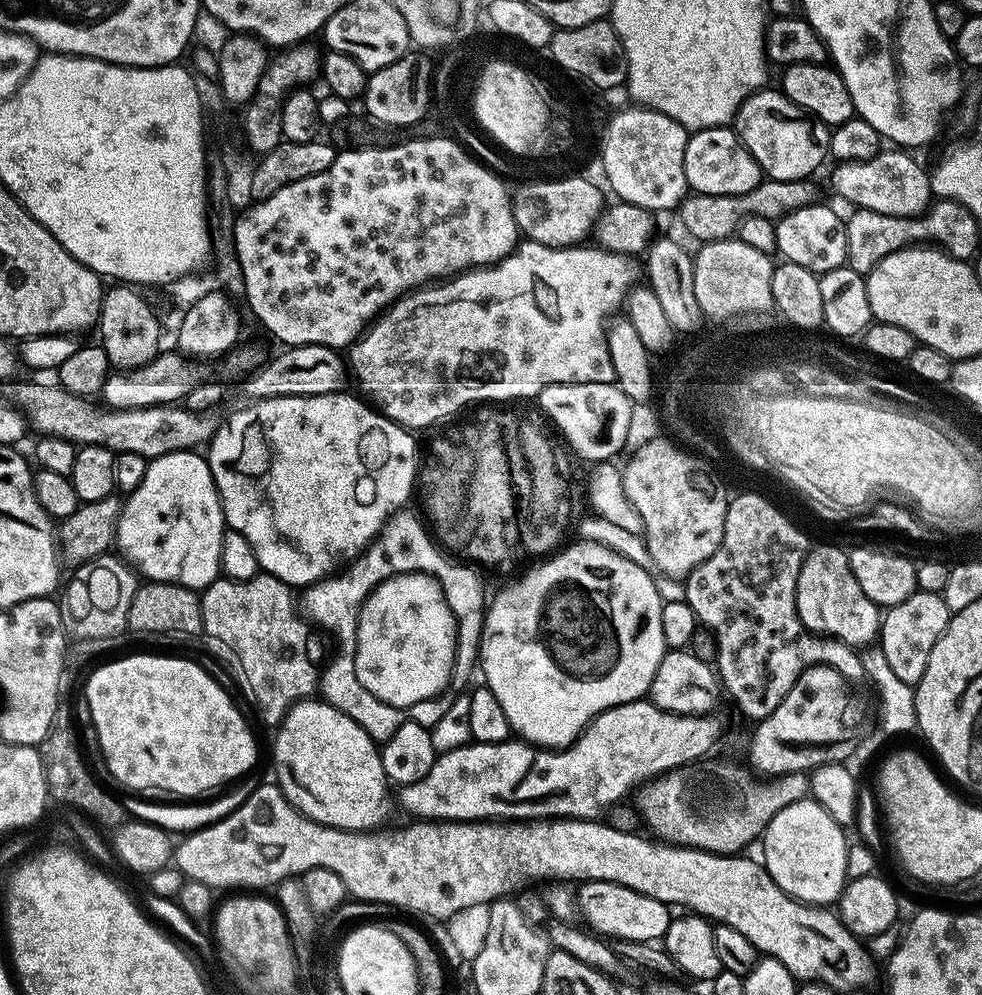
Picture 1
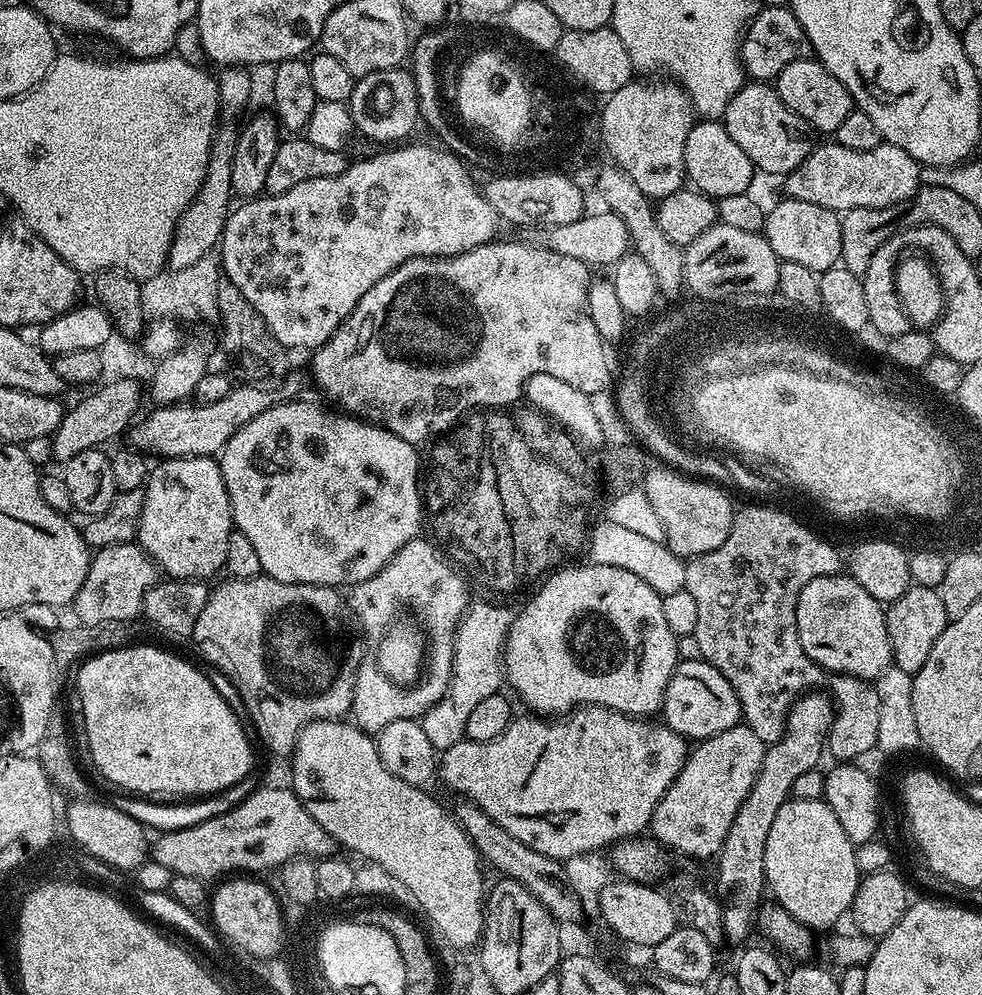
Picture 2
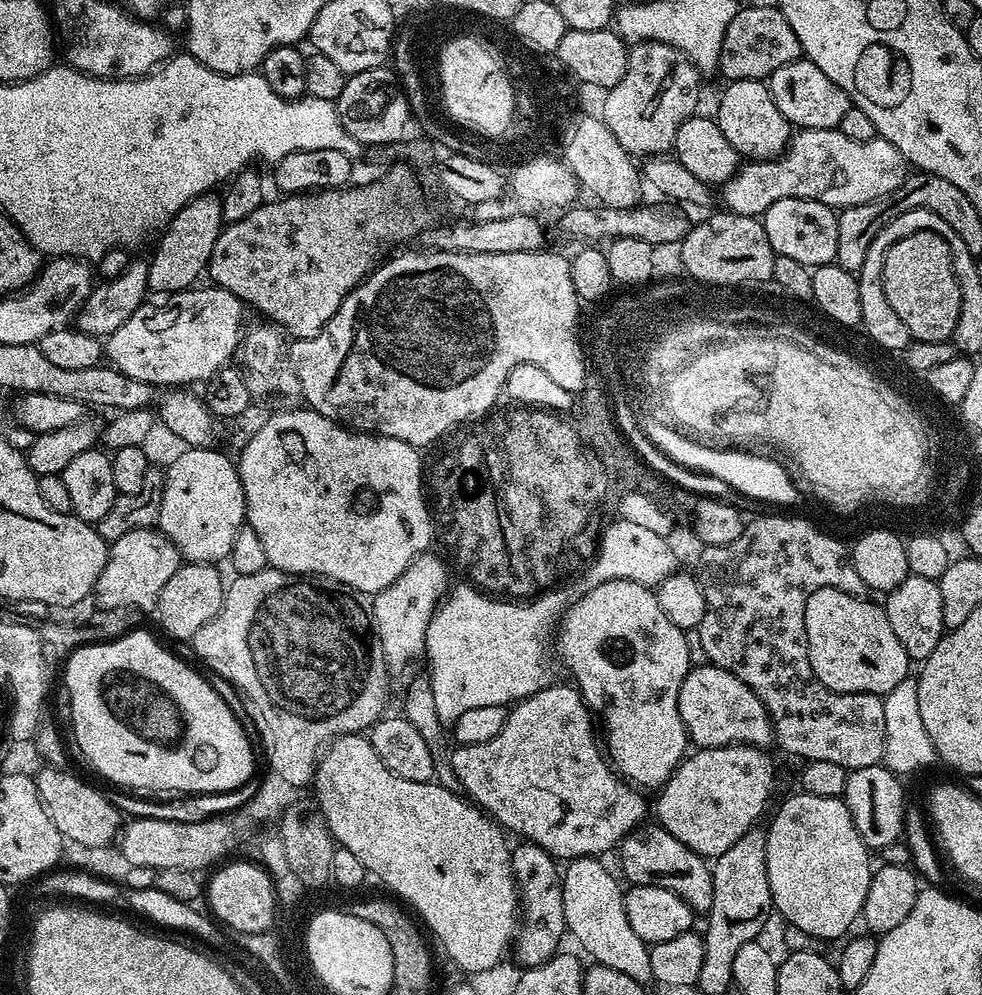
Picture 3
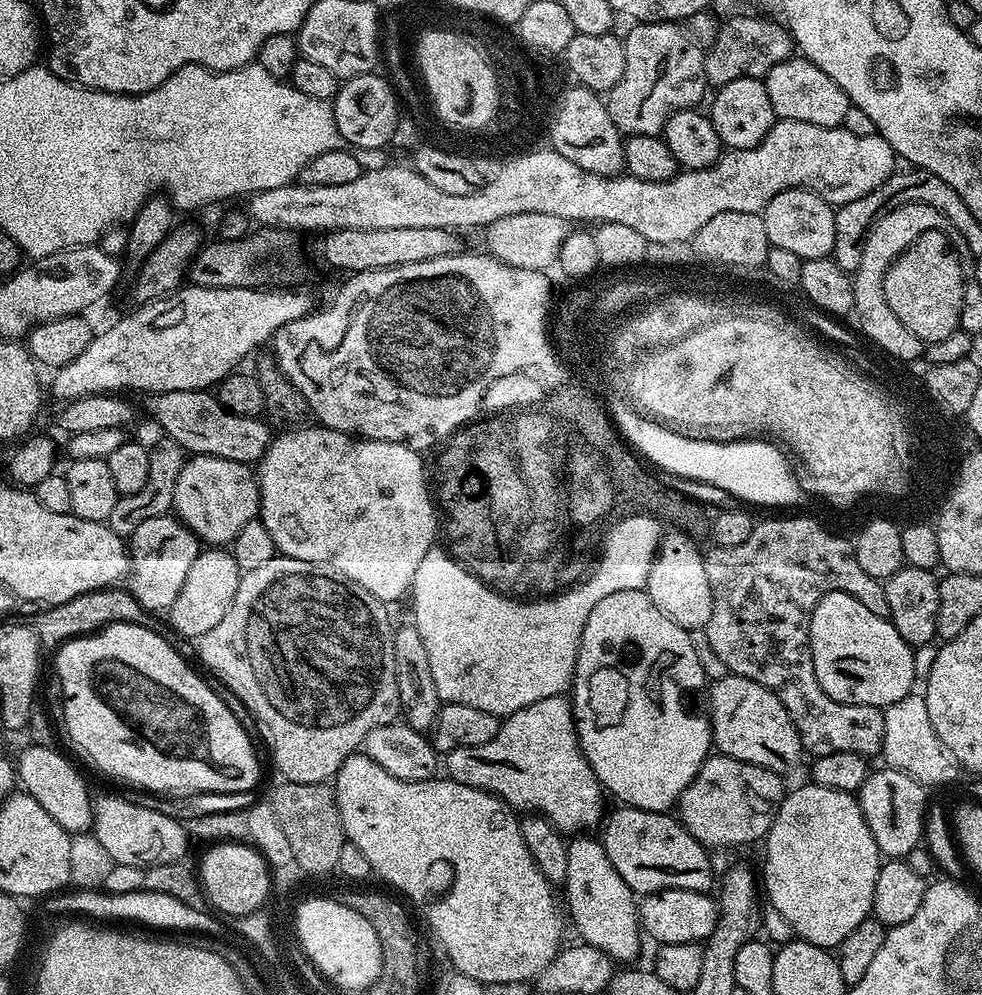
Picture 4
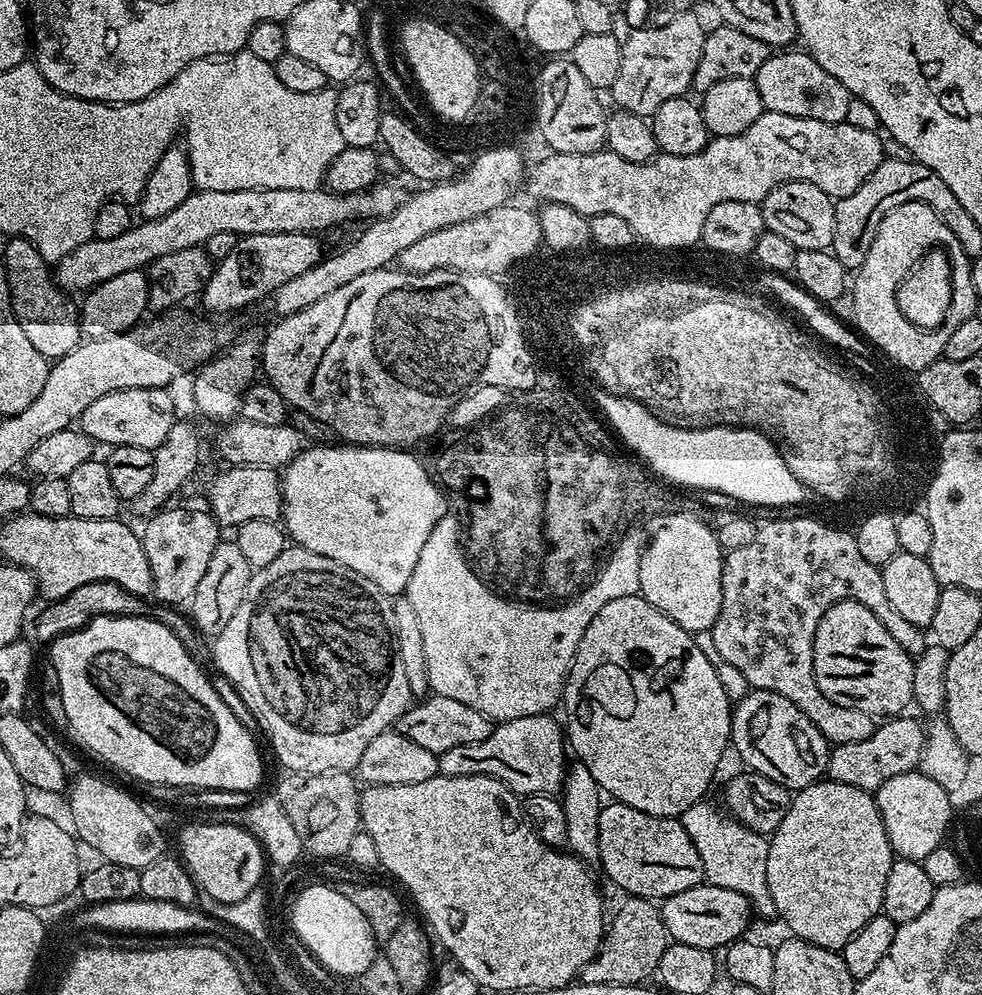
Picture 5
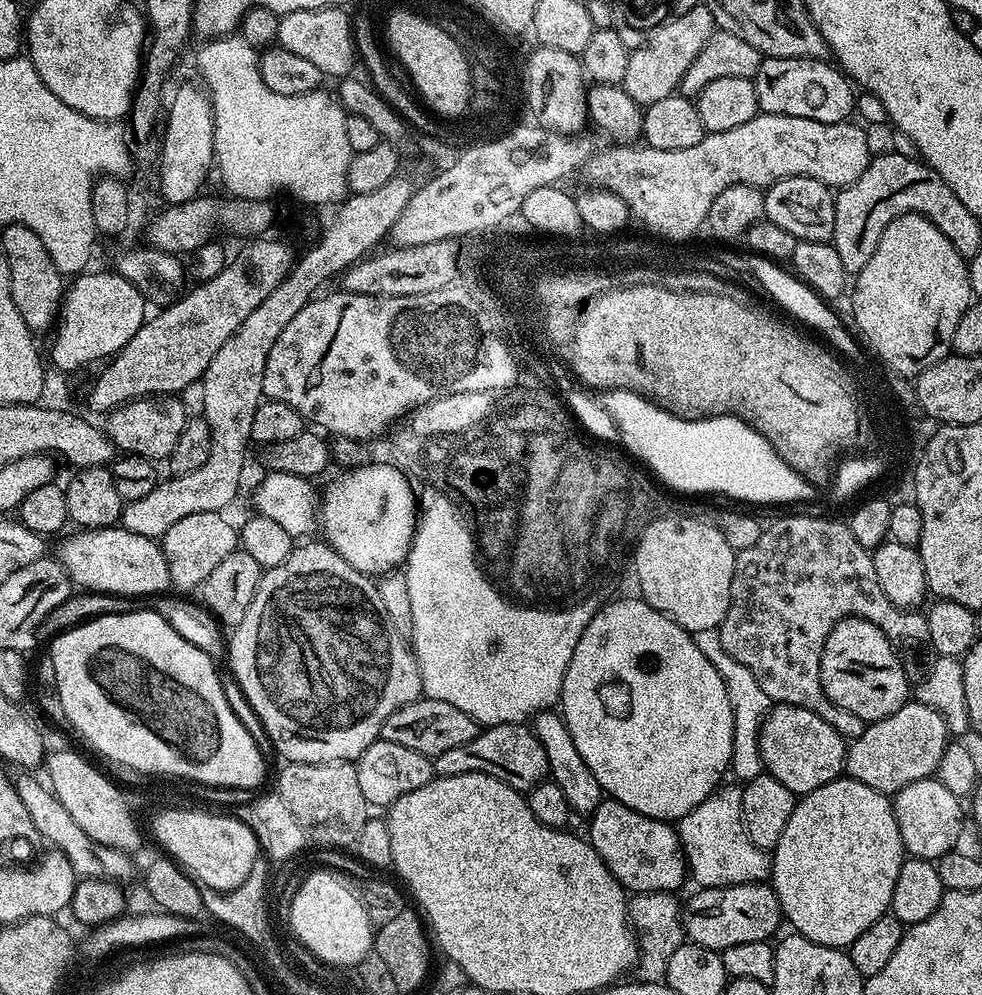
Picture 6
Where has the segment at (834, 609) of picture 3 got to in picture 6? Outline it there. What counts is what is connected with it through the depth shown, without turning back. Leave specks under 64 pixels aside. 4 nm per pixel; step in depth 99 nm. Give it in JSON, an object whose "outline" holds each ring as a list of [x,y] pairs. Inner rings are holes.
{"outline":[[[847,616],[830,630],[822,650],[820,681],[824,693],[857,721],[871,722],[894,714],[910,696],[908,676],[896,655],[897,649],[881,628],[860,616]]]}

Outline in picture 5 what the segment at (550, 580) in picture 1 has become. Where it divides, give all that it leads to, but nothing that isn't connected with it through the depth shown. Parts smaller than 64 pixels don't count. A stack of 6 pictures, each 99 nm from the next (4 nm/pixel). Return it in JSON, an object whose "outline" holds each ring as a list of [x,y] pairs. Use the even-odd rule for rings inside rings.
{"outline":[[[637,594],[627,596],[626,598],[614,598],[614,602],[606,602],[606,606],[602,606],[602,610],[598,610],[598,614],[594,614],[594,622],[590,622],[590,626],[586,626],[586,634],[582,634],[582,642],[578,642],[578,650],[576,656],[572,659],[572,668],[568,671],[568,681],[564,683],[564,695],[562,697],[562,709],[564,708],[563,723],[566,725],[566,740],[576,751],[575,759],[579,763],[586,766],[586,770],[590,770],[590,774],[594,774],[594,782],[598,782],[601,793],[608,792],[613,801],[626,806],[634,806],[634,810],[642,810],[642,814],[650,814],[651,816],[670,816],[679,818],[683,812],[690,810],[690,806],[694,806],[694,802],[705,799],[709,795],[708,787],[712,784],[712,779],[716,776],[716,771],[720,768],[720,759],[724,756],[724,751],[729,751],[730,741],[732,738],[732,710],[733,705],[730,703],[726,690],[722,690],[722,682],[718,682],[718,674],[714,674],[714,666],[710,666],[710,662],[702,655],[702,650],[698,650],[698,642],[695,635],[686,630],[682,630],[682,626],[678,626],[666,614],[662,614],[662,610],[658,610],[650,602],[646,602],[643,596]]]}

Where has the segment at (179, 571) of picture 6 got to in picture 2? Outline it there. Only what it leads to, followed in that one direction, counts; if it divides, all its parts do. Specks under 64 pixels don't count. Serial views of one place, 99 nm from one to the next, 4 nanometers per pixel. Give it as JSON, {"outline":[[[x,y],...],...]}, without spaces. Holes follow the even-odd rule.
{"outline":[[[139,543],[115,544],[99,549],[91,557],[86,582],[74,601],[76,616],[84,626],[112,626],[115,620],[132,620],[144,610],[144,595],[157,583],[158,565]]]}

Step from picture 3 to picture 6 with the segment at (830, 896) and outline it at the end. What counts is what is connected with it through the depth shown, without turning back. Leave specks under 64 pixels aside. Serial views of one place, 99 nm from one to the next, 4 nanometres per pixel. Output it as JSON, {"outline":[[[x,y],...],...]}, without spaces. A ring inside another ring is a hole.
{"outline":[[[841,778],[826,782],[826,786],[818,786],[818,790],[803,793],[797,799],[796,809],[792,811],[790,822],[786,824],[786,830],[782,832],[782,838],[778,838],[776,847],[771,849],[770,859],[772,862],[770,883],[780,903],[783,919],[787,923],[789,920],[796,927],[793,929],[799,935],[810,938],[810,942],[818,942],[822,946],[830,946],[831,948],[847,949],[854,942],[854,938],[858,938],[858,934],[862,934],[862,930],[866,930],[866,926],[874,926],[874,922],[878,922],[878,918],[889,915],[894,886],[898,882],[898,874],[904,865],[906,853],[902,834],[898,830],[898,818],[892,809],[892,800],[885,793],[874,790],[862,782],[851,778]]]}

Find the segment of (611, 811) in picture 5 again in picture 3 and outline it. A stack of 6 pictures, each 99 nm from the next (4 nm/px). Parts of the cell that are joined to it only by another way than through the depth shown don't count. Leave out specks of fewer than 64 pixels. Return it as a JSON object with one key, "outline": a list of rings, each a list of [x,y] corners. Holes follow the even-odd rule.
{"outline":[[[648,822],[635,828],[624,843],[619,845],[620,864],[624,867],[623,879],[629,885],[657,884],[682,898],[696,914],[706,914],[714,902],[714,882],[709,861],[698,855],[690,846],[682,846],[674,834],[661,828],[659,823]]]}

